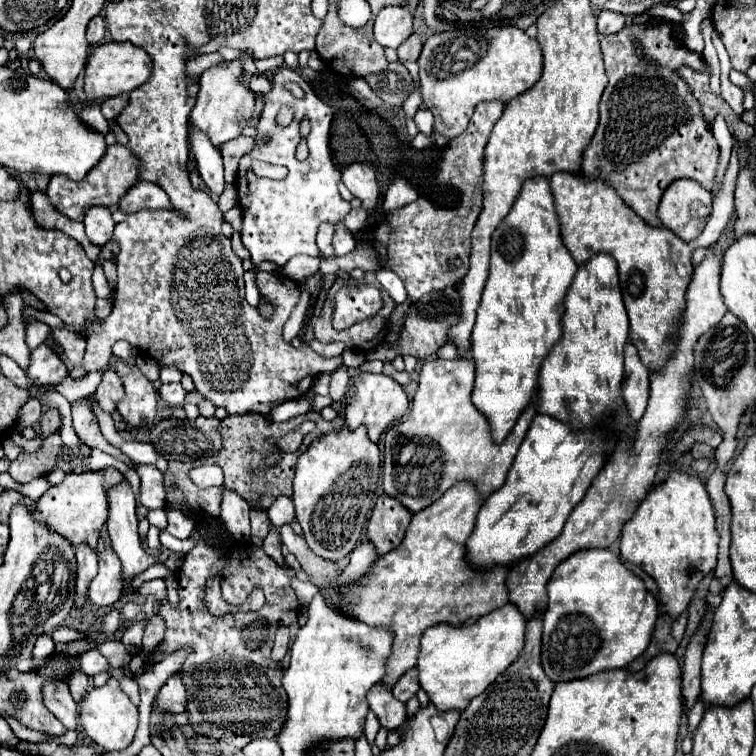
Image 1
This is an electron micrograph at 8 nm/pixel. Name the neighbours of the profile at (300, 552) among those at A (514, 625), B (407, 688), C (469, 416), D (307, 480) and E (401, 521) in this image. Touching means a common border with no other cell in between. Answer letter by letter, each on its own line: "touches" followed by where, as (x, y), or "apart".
A: touches (426, 630)
B: touches (402, 675)
C: touches (448, 489)
D: touches (314, 551)
E: touches (402, 538)

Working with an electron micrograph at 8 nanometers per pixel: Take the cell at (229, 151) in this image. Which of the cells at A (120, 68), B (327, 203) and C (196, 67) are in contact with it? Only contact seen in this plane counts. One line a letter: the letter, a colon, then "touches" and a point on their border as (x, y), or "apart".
A: apart
B: touches (241, 157)
C: apart

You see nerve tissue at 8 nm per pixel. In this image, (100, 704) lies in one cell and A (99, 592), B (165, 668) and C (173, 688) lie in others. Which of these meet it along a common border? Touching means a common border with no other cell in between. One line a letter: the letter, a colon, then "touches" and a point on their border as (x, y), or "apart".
A: apart
B: touches (136, 728)
C: apart

